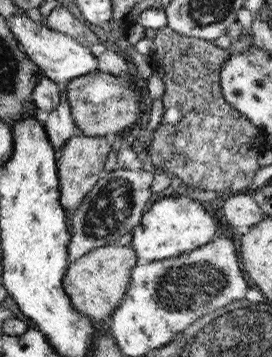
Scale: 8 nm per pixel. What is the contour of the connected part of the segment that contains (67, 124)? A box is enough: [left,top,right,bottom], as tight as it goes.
[42,86,78,152]

